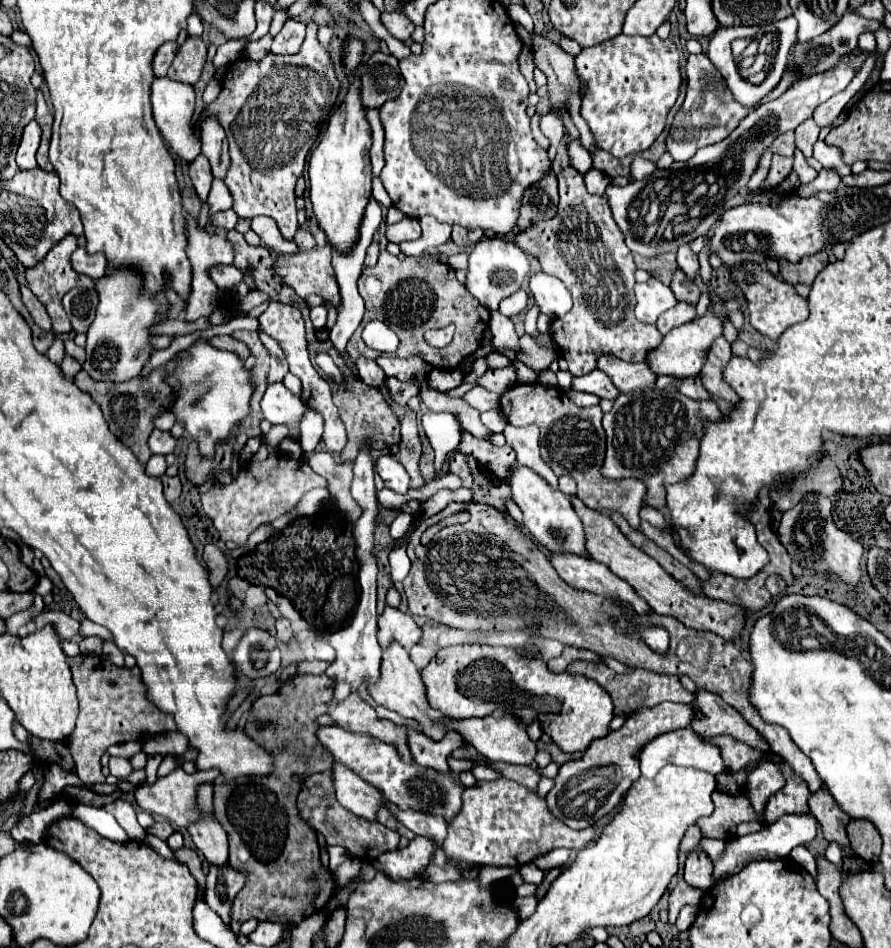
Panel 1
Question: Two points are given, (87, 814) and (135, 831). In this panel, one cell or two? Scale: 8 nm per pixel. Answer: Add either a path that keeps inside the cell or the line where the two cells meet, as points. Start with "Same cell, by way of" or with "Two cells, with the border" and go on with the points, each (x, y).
Two cells, with the border (102, 808), (114, 815), (116, 821), (131, 837), (131, 840)

